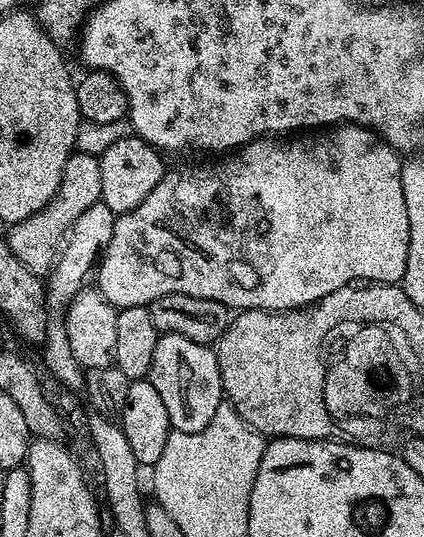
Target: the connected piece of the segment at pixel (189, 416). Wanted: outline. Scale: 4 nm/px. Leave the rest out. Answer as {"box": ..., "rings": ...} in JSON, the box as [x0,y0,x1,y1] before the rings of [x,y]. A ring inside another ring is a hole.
{"box":[149,335,225,434],"rings":[[[159,335],[157,348],[153,348],[149,380],[165,403],[172,430],[190,434],[201,432],[201,428],[213,420],[213,412],[217,412],[219,405],[225,401],[218,353],[211,346],[202,346],[185,336]]]}

